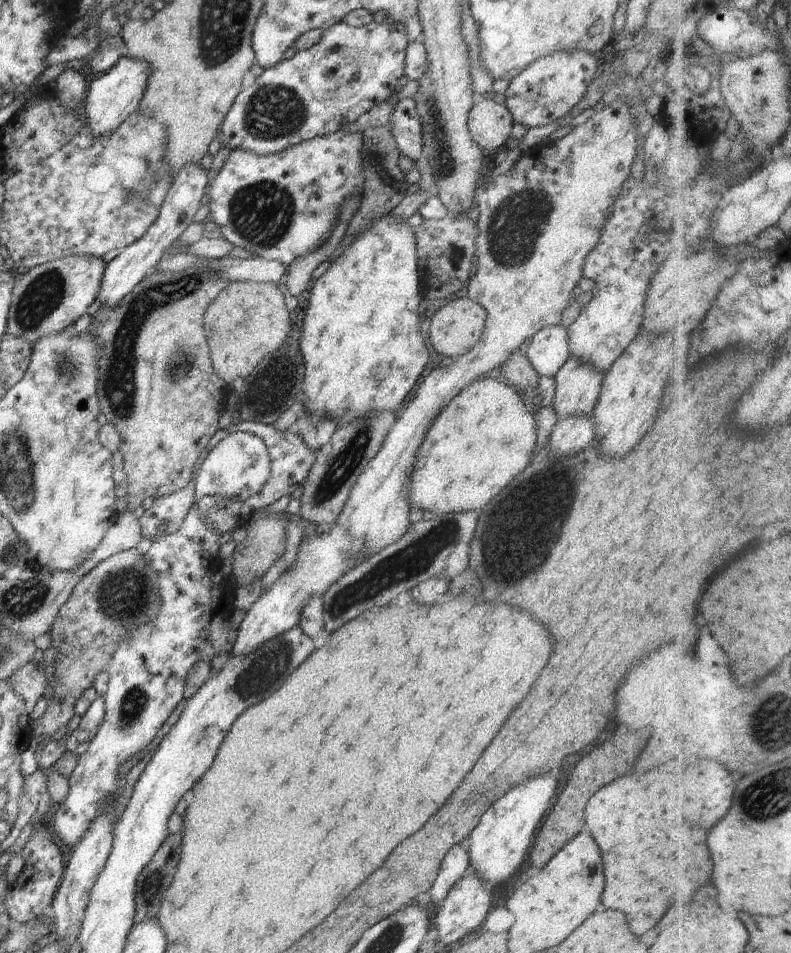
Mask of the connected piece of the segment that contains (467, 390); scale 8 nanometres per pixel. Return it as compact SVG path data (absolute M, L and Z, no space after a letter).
M482 376L473 380L433 420L412 465L407 501L414 508L435 515L460 514L484 508L533 460L536 419L523 404L525 398L505 381Z

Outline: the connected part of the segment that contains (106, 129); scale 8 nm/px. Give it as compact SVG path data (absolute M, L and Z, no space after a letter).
M126 56L120 58L103 76L90 81L84 108L87 118L84 130L97 139L115 131L128 116L139 110L138 105L144 96L148 75L148 63Z

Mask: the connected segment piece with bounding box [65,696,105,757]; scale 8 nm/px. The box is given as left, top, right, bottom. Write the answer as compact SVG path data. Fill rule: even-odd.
M97 696L82 715L78 727L65 740L65 750L77 757L84 754L102 724L104 713L105 700Z

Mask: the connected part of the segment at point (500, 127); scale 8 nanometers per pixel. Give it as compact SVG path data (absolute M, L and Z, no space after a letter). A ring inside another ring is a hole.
M486 98L477 100L468 113L467 122L473 142L481 149L488 148L492 150L495 148L501 150L502 148L505 148L506 140L508 140L510 130L512 130L514 124L512 117L513 116L510 114L510 111L505 104L500 105L492 99Z

